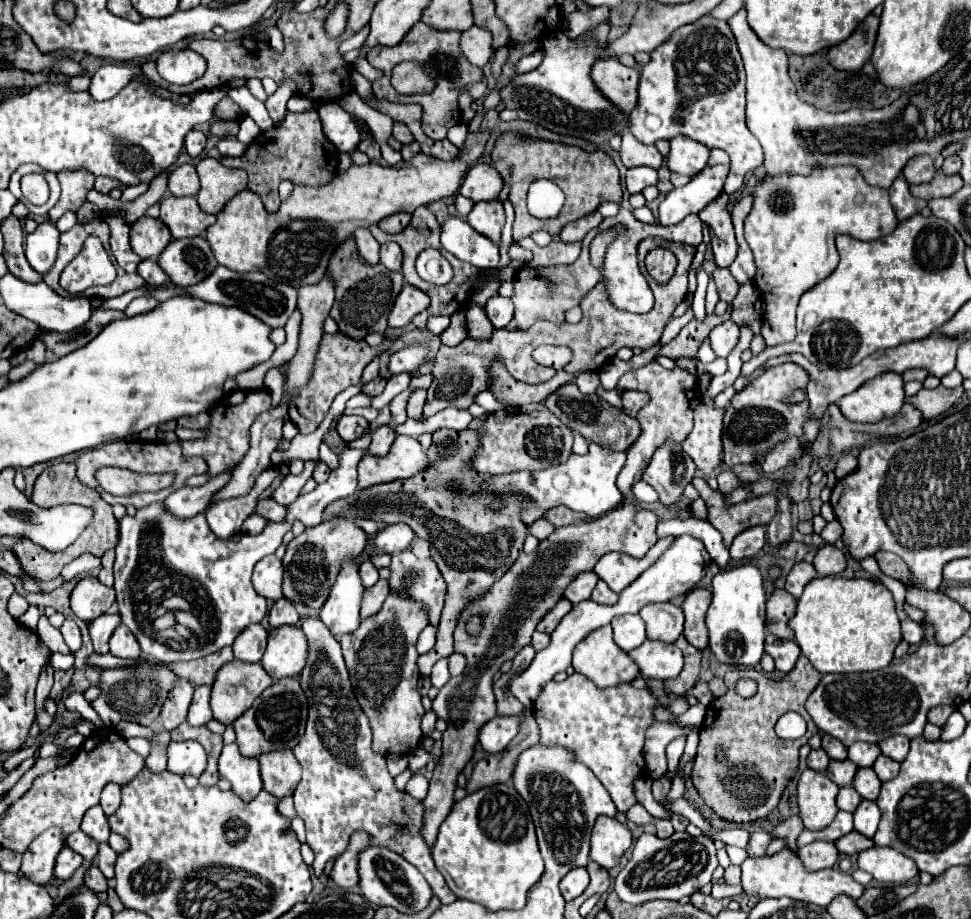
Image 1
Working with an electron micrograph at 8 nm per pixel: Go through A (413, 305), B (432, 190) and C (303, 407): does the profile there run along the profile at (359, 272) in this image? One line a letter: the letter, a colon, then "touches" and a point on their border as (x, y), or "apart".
A: touches (393, 304)
B: touches (335, 251)
C: touches (350, 336)

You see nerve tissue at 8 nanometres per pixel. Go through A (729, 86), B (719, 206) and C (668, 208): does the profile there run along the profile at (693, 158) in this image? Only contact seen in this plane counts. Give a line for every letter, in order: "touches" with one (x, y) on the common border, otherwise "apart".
A: touches (692, 138)
B: apart
C: touches (700, 170)

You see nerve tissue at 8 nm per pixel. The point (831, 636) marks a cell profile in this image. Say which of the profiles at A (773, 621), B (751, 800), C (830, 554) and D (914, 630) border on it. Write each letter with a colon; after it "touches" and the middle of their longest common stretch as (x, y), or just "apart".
A: touches (791, 618)
B: touches (811, 663)
C: touches (828, 575)
D: touches (901, 631)

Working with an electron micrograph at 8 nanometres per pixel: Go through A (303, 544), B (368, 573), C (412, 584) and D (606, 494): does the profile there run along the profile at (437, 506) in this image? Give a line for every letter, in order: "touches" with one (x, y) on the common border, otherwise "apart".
A: touches (340, 516)
B: apart
C: touches (443, 579)
D: touches (514, 493)

